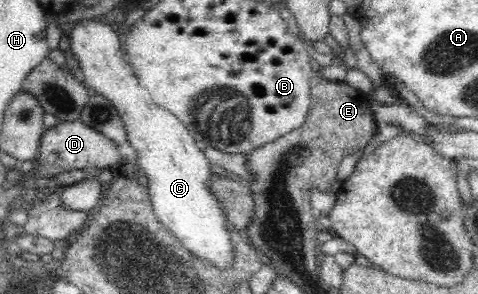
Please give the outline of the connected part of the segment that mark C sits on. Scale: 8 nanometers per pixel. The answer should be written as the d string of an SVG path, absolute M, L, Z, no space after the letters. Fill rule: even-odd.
M93 20L79 21L69 35L71 40L71 52L73 54L73 67L80 78L85 78L85 86L91 92L101 95L111 102L122 117L126 125L127 139L131 147L139 153L139 167L149 177L150 200L152 211L156 219L164 225L184 245L194 257L206 260L207 264L216 265L220 269L226 269L233 263L233 246L229 243L229 231L227 231L227 217L223 214L221 205L217 199L207 191L207 181L213 177L206 155L198 147L195 138L187 131L186 125L168 109L159 107L153 103L148 92L141 87L132 65L127 62L127 56L122 47L121 36L106 23Z

